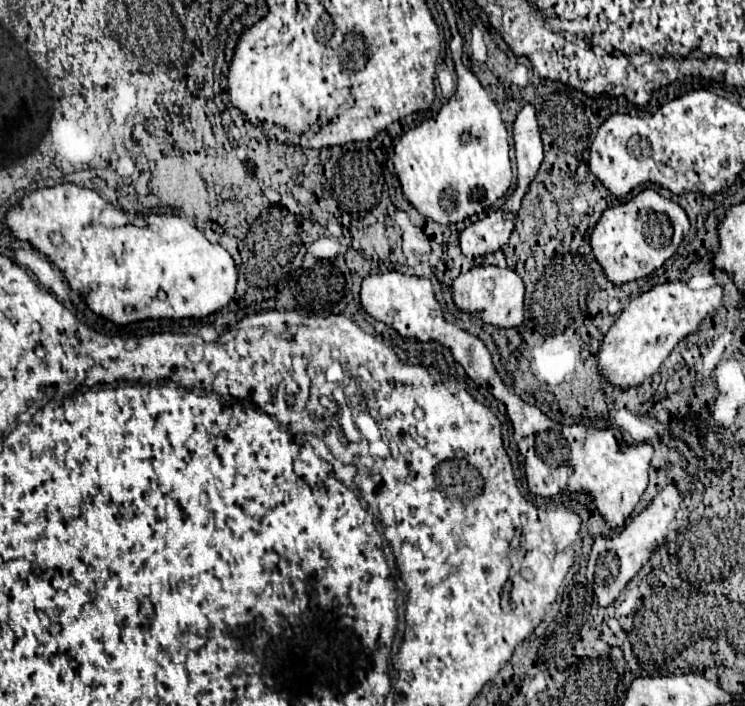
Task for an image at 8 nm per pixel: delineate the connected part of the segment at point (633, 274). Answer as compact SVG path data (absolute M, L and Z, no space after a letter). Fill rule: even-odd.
M644 190L630 202L608 208L598 220L590 244L608 280L612 284L624 284L658 270L668 258L672 258L688 232L690 220L678 204L662 198L654 190Z

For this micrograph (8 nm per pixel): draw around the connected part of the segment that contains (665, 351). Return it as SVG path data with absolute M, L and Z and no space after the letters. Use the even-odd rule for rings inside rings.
M680 280L656 284L650 292L634 298L604 336L598 352L600 372L610 380L610 384L618 388L642 384L660 368L660 364L668 358L680 340L696 332L696 328L706 318L712 318L716 314L716 310L722 306L722 296L724 286L720 284L714 284L702 292L688 288L688 284Z

